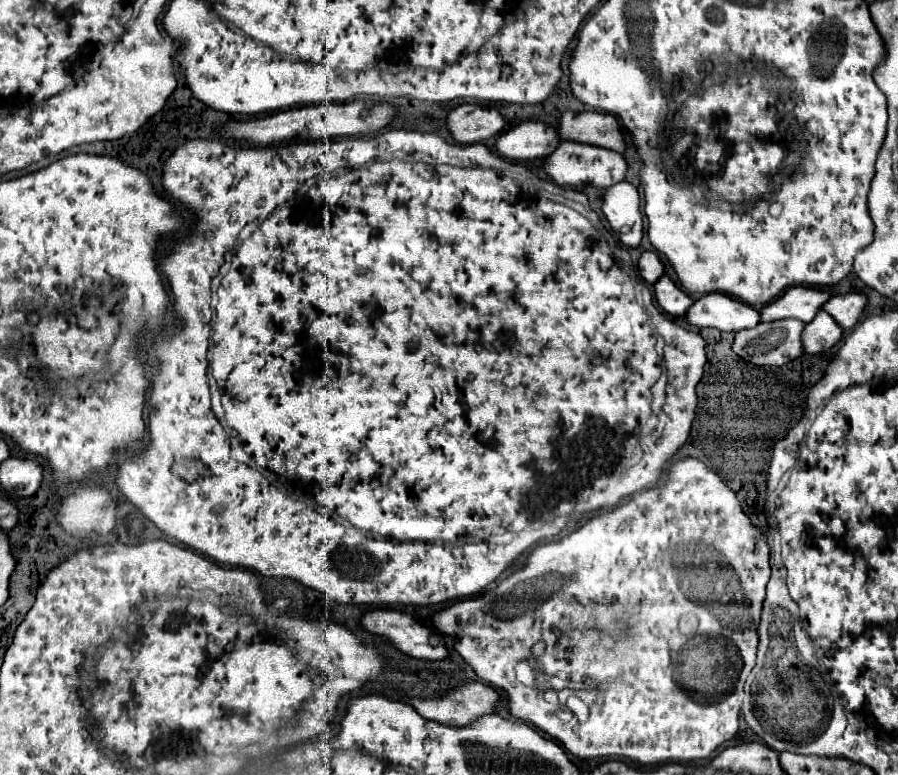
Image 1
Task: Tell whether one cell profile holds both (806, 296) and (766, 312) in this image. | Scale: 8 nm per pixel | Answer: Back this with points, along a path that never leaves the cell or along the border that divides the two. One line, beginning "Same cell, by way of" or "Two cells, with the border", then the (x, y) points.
Same cell, by way of (784, 303)

